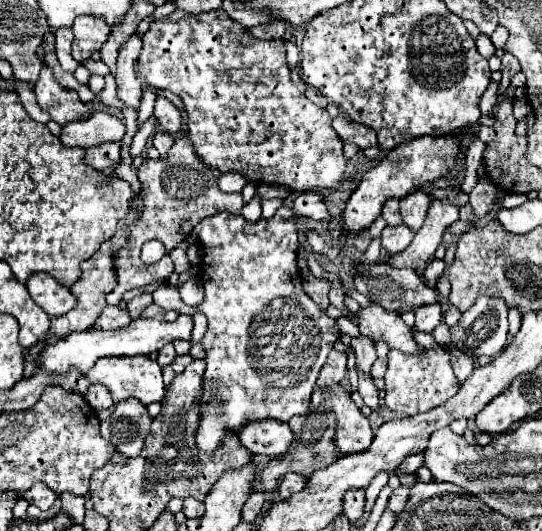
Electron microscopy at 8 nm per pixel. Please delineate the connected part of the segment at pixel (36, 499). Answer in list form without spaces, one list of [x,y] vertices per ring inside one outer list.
[[[40,483],[32,485],[32,489],[28,489],[28,491],[24,493],[24,499],[26,499],[30,505],[40,507],[42,511],[48,511],[48,509],[54,505],[56,497],[58,497],[58,495],[52,493],[52,489],[48,489],[46,485],[40,485]]]

